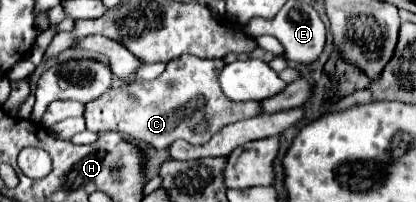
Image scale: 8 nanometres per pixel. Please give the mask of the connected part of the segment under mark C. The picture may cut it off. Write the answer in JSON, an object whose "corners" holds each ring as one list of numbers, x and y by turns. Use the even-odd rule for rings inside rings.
{"corners":[[196,56,174,58,156,80,118,90,110,88,100,98,88,102,84,112,86,128,96,134,114,130,156,150,168,148,178,138,192,144,208,142,222,126,260,114,258,102,232,102,220,92,218,72,222,66,224,60,202,60],[204,120,206,132,196,132,194,128]]}

